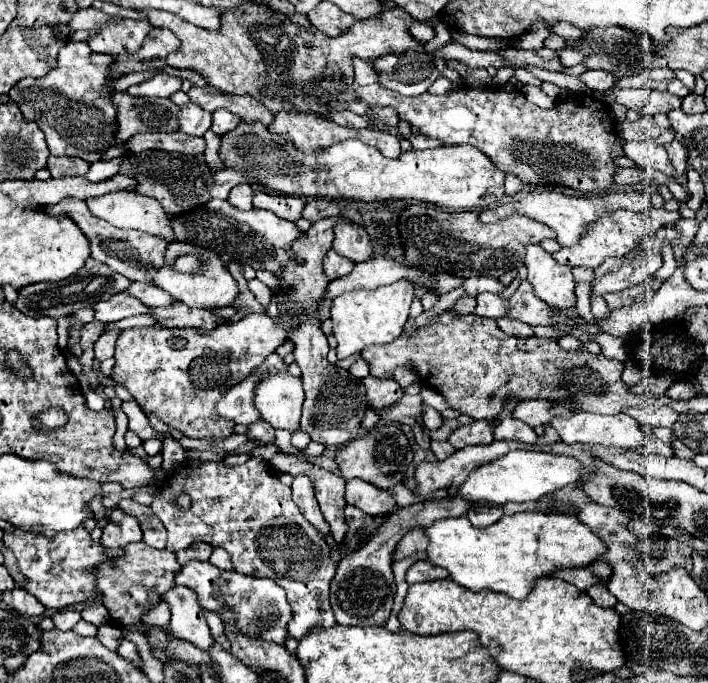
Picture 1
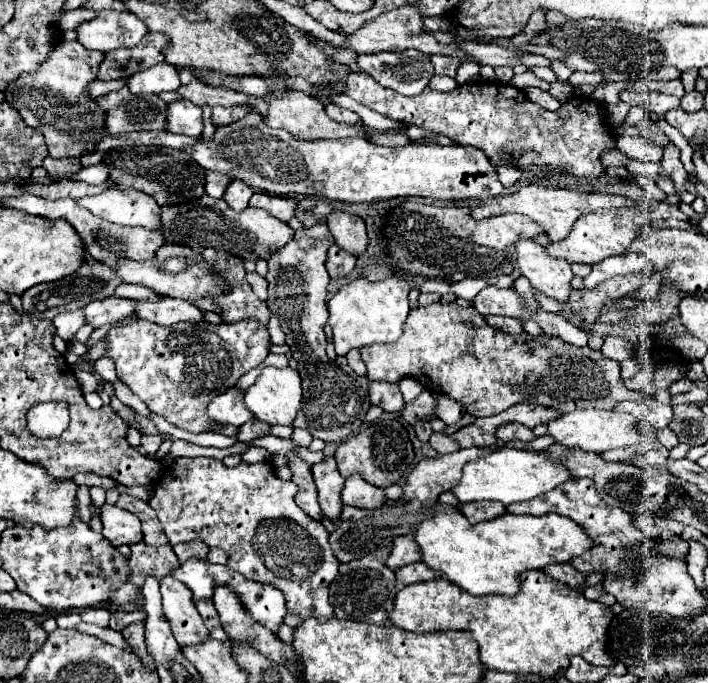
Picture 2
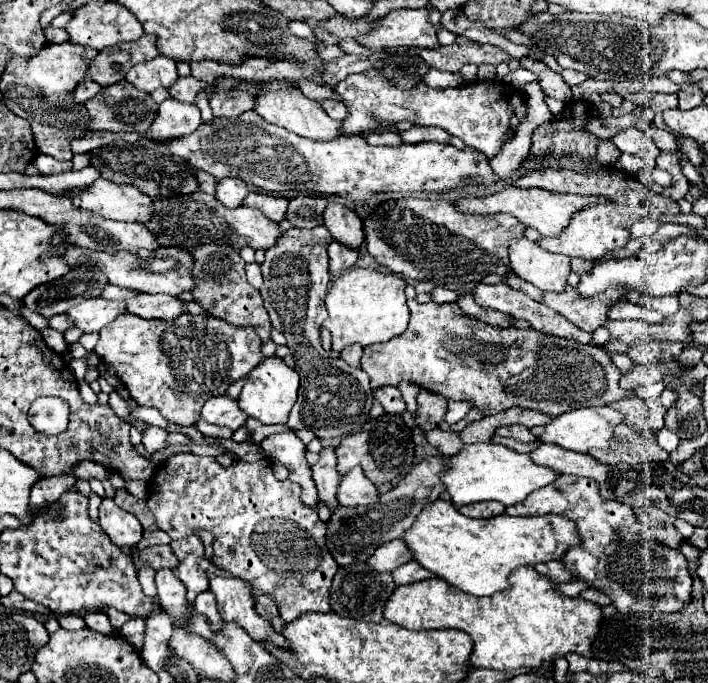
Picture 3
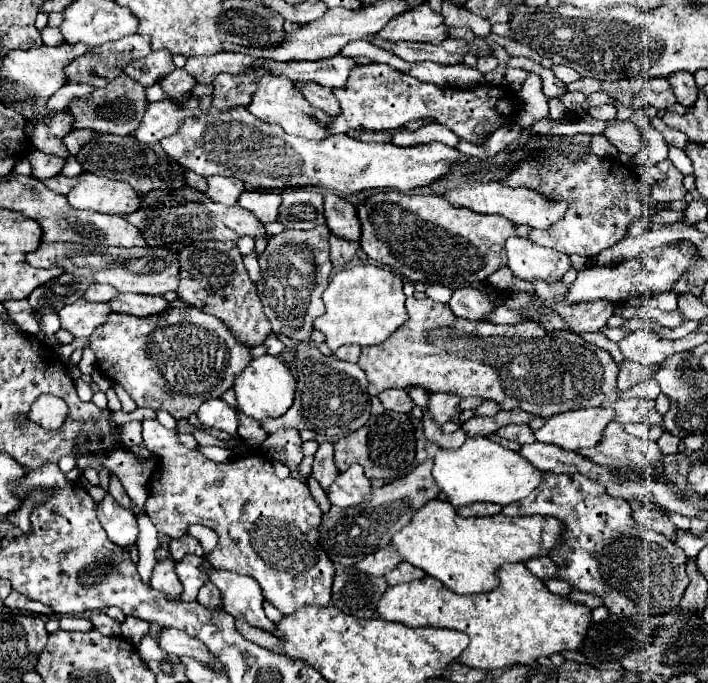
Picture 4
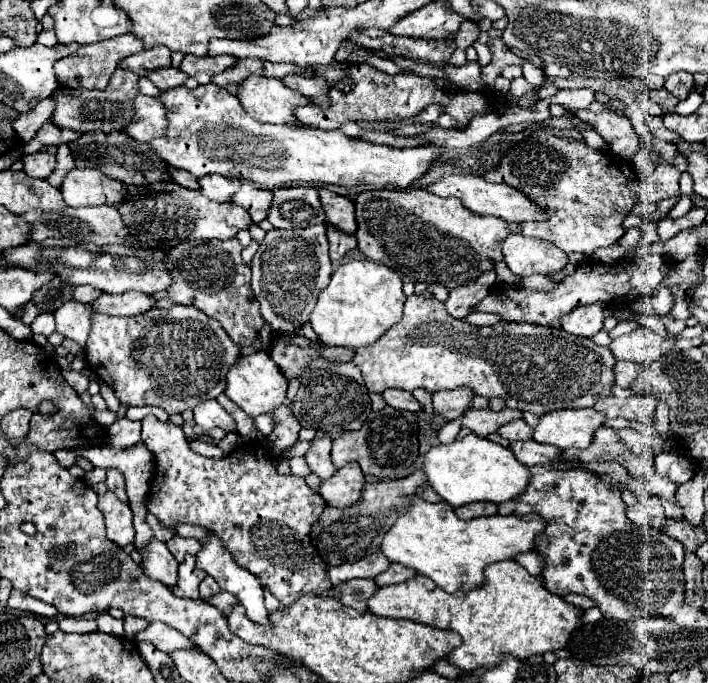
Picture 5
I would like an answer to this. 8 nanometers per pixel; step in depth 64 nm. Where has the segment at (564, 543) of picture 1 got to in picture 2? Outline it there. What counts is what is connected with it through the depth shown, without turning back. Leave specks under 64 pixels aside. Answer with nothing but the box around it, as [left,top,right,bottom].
[414,502,592,596]

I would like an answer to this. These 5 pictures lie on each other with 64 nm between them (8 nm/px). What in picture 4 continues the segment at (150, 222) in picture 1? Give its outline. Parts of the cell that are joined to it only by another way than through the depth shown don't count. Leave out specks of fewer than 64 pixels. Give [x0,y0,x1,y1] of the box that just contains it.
[66,172,140,214]

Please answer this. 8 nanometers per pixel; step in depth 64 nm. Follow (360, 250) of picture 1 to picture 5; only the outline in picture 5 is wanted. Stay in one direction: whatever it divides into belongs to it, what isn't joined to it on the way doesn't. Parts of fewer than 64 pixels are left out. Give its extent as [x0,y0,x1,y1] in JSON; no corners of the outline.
[318,188,356,234]

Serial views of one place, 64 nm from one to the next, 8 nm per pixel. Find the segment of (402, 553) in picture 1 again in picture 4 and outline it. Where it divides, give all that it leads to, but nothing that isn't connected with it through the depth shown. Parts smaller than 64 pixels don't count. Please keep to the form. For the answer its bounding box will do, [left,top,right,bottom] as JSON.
[354,548,400,576]

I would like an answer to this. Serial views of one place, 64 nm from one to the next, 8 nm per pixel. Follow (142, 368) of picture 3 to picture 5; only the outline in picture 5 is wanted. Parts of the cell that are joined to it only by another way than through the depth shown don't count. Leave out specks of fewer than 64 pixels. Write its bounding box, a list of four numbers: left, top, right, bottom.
[84,304,240,414]

